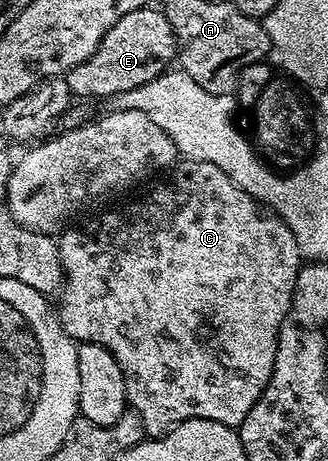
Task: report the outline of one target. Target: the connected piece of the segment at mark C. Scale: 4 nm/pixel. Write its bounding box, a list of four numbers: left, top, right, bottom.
[57,157,303,437]

